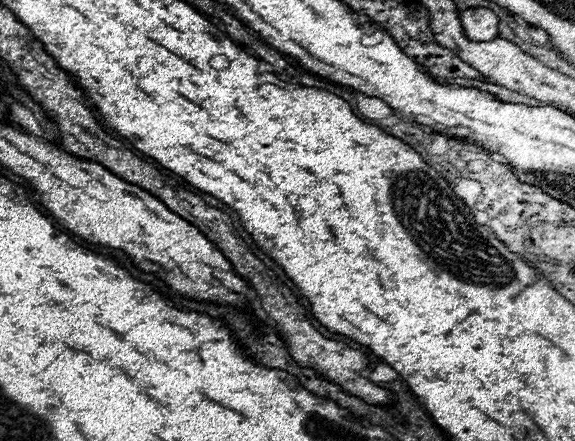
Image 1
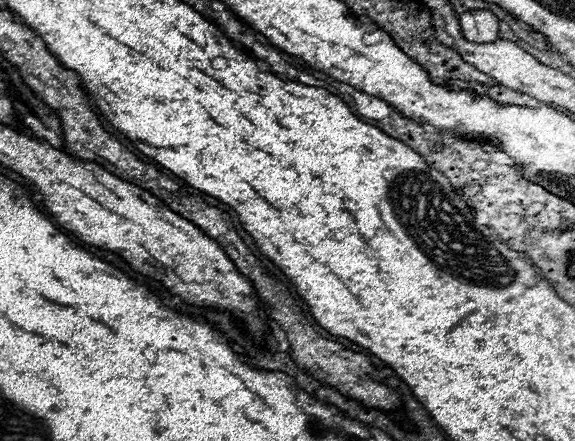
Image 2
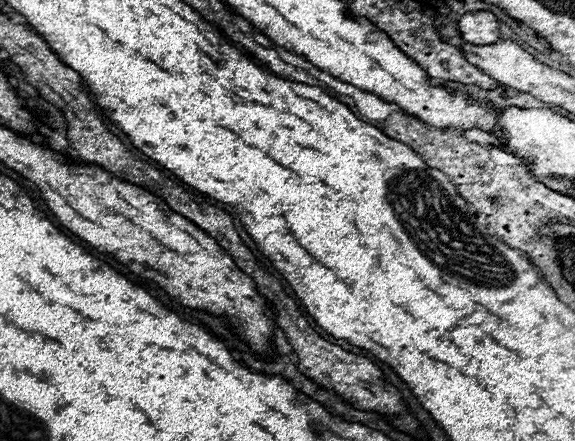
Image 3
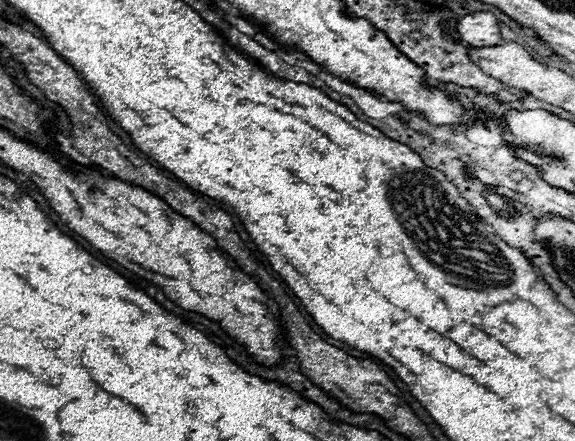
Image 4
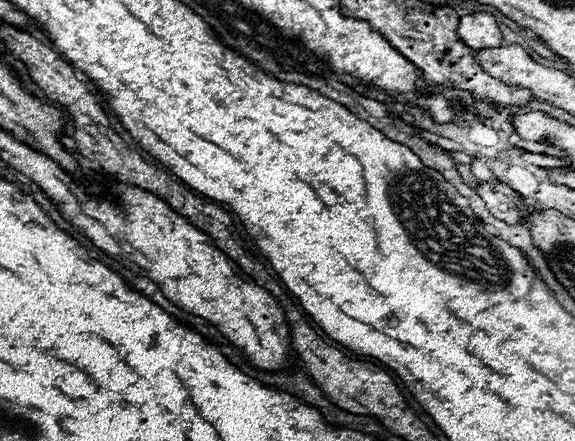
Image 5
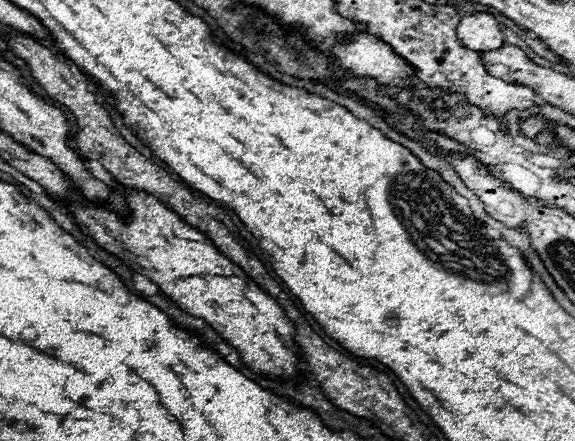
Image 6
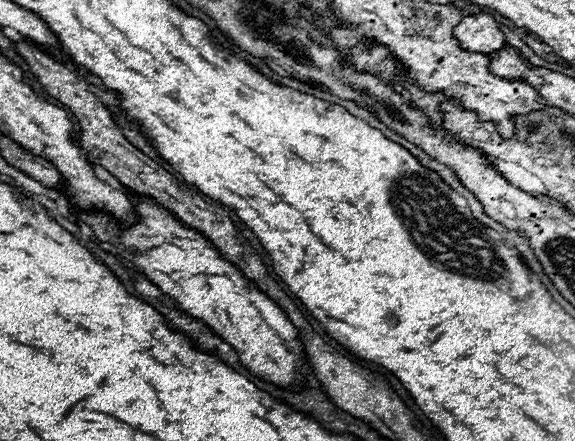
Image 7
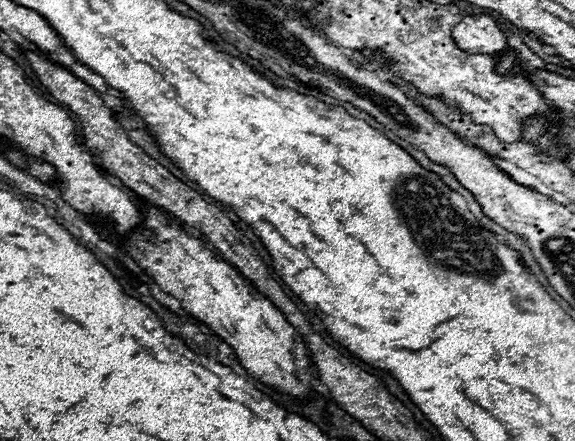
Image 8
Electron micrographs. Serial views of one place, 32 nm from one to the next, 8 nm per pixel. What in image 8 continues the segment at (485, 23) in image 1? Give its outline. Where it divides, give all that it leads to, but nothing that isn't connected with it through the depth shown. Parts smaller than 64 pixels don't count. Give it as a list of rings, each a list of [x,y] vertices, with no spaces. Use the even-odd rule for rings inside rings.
[[[464,16],[458,26],[452,28],[452,40],[468,54],[498,54],[506,50],[506,36],[498,30],[492,16]]]

